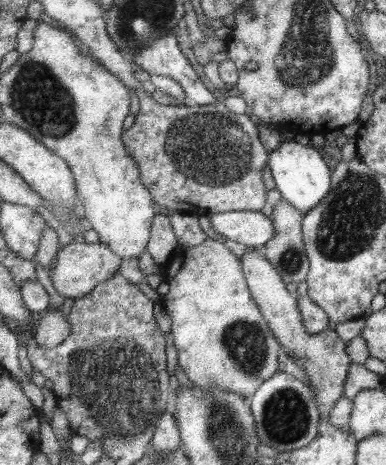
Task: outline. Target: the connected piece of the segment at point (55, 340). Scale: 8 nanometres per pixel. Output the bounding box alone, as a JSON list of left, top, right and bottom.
[34,309,71,349]

